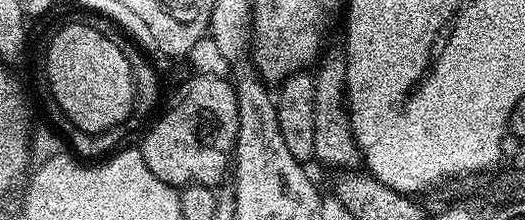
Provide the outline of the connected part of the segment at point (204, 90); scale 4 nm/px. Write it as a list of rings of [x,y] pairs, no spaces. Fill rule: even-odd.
[[[198,74],[186,82],[186,95],[142,138],[140,149],[152,176],[175,188],[183,186],[217,187],[232,166],[234,141],[238,135],[238,97],[229,77]],[[202,118],[215,122],[210,138],[198,135]]]

